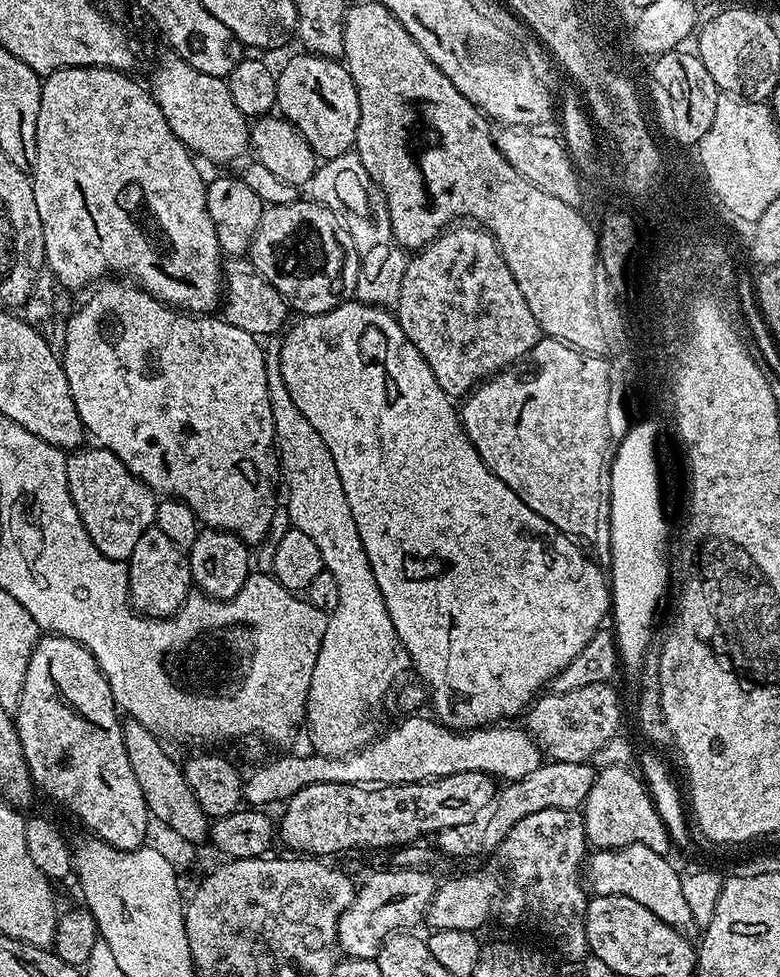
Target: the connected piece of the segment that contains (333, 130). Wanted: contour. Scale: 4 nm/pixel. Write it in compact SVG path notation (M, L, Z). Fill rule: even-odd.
M300 54L304 56L292 56L284 64L284 69L279 69L276 72L276 108L279 115L283 119L289 120L294 127L300 131L302 138L306 138L306 142L310 142L310 146L315 150L317 157L324 160L333 160L338 158L343 152L353 151L356 142L356 131L358 130L358 118L360 117L360 111L358 110L358 94L356 93L356 87L354 82L350 78L347 67L339 59L329 58L326 56L313 56L311 54Z

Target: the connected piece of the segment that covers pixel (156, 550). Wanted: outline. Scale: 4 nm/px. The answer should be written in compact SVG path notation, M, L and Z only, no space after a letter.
M155 526L146 530L134 546L126 561L128 565L128 599L141 616L163 618L172 616L182 606L182 602L193 591L192 571L188 565L185 549L174 546L162 530Z

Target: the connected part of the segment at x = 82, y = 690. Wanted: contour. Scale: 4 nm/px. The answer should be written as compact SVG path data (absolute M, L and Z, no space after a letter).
M41 635L32 648L30 664L26 666L26 682L22 682L20 701L14 709L14 723L32 787L39 795L41 792L66 811L73 812L91 835L110 846L134 850L147 841L144 839L148 836L150 817L146 798L142 798L134 770L130 770L130 758L126 758L122 716L108 680L90 650L65 636Z

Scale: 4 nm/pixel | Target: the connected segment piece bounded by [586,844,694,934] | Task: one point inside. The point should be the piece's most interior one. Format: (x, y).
(635, 871)

